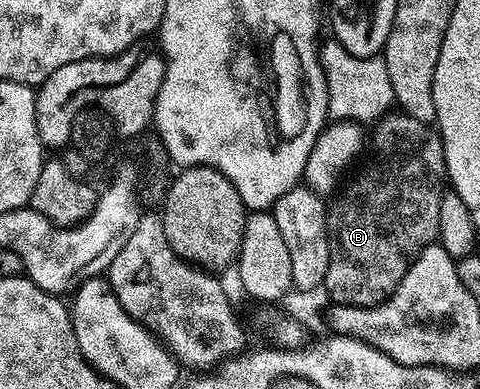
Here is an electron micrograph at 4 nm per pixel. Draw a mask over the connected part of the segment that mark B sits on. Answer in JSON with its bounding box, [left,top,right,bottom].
[324,111,447,307]

